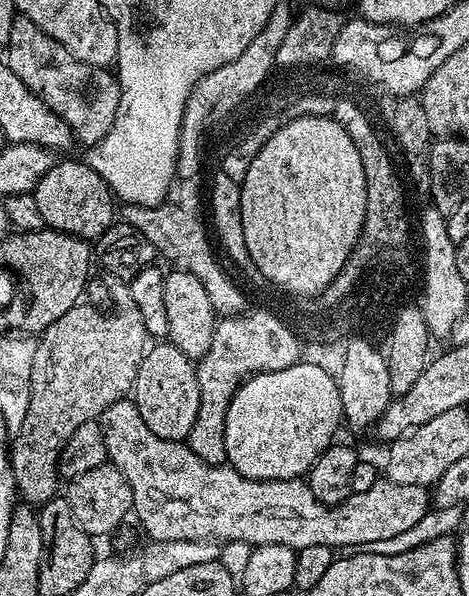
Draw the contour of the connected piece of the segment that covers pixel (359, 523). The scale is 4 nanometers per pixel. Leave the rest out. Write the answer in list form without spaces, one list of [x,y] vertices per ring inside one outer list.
[[[124,398],[113,402],[113,406],[109,406],[103,411],[97,423],[103,431],[108,461],[114,464],[117,470],[121,470],[121,474],[125,474],[125,482],[129,482],[129,490],[133,490],[133,502],[131,506],[134,519],[139,519],[140,526],[148,532],[148,537],[150,537],[151,540],[214,540],[216,542],[240,540],[241,542],[249,542],[252,546],[276,544],[277,546],[289,546],[296,550],[304,548],[305,546],[329,546],[332,550],[355,550],[360,546],[386,545],[383,544],[386,540],[395,540],[398,536],[403,536],[406,532],[413,531],[427,516],[429,492],[428,489],[421,484],[417,486],[405,486],[404,484],[395,484],[386,478],[380,478],[376,484],[370,487],[365,493],[352,492],[350,498],[340,504],[323,504],[315,497],[313,490],[307,485],[306,479],[254,480],[253,478],[245,478],[237,469],[227,464],[210,464],[209,462],[205,462],[200,456],[193,454],[193,450],[187,447],[186,443],[178,440],[162,440],[161,438],[157,438],[157,434],[153,434],[153,430],[149,430],[149,426],[145,426],[145,422],[141,419],[141,414],[137,410],[134,399],[131,398]]]

